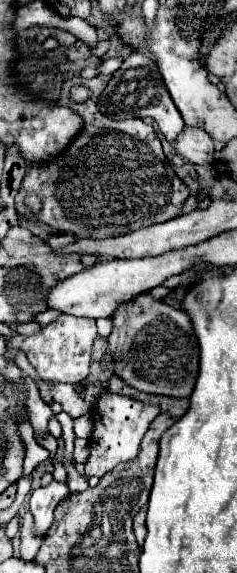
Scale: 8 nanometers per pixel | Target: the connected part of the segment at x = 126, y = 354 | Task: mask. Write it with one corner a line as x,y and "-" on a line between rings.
139,294
139,298
123,302
111,320
113,332
107,340
115,376
123,378
127,386
147,394
187,398
193,392
199,370
199,348
191,330
191,320
183,310
153,300
149,294

